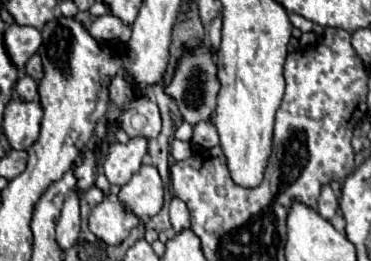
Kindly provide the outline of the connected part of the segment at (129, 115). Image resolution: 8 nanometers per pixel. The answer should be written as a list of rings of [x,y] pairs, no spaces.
[[[117,75],[109,85],[111,109],[107,111],[109,121],[119,121],[121,129],[129,137],[153,139],[161,131],[161,117],[157,103],[149,101],[147,95],[133,97],[127,85],[127,75]]]

